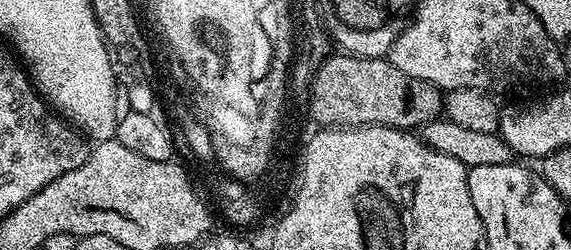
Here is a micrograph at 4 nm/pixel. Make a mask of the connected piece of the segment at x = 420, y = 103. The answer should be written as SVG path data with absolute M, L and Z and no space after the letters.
M330 54L318 68L313 110L319 120L326 120L330 123L353 121L358 127L366 124L382 124L388 128L420 130L424 124L442 115L443 92L431 82L411 78L411 74L403 74L403 70L396 68L387 58Z

